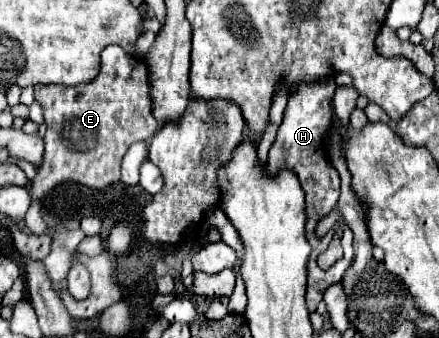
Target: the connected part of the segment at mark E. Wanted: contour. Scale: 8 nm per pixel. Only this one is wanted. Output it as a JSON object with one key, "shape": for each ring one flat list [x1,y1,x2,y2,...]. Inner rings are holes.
{"shape":[[110,45,102,51,102,67,100,75,82,85,36,85,34,99,44,109,44,123,46,123,46,153,44,163,38,169,36,179,30,187,30,199,42,199,50,189,60,183,76,181,90,189,104,189,120,181,120,163,128,147,136,141,148,141,158,131,158,121,152,115,152,101,150,101,150,87,148,87,148,69,144,61,126,55,126,51,118,45]]}

